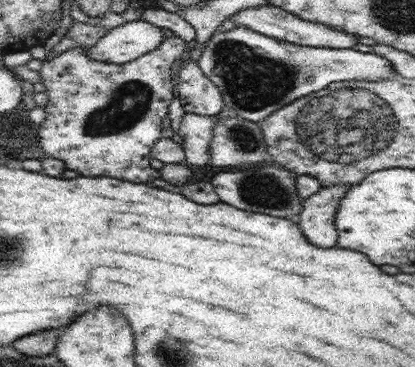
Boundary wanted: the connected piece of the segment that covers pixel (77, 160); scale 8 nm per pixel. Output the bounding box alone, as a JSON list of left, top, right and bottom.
[40,35,188,183]

